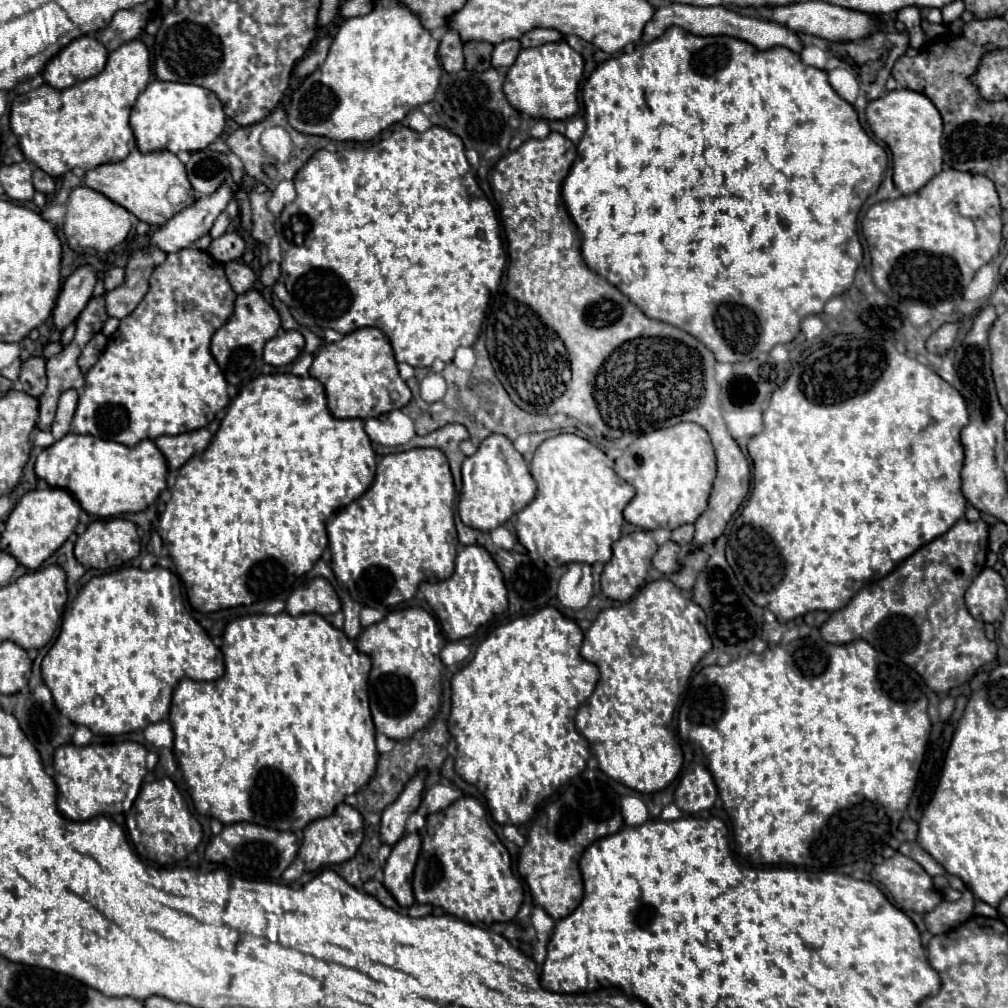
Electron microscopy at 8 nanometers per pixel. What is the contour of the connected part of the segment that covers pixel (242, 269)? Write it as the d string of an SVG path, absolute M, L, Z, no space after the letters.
M228 262L224 268L226 268L226 276L230 280L230 286L234 288L236 294L244 294L254 288L256 274L250 266L246 266L242 262Z

